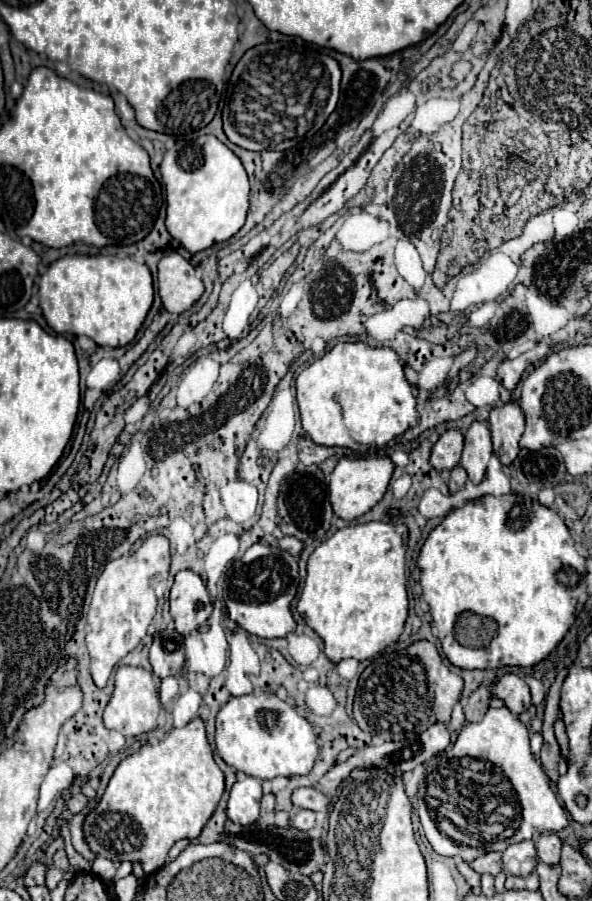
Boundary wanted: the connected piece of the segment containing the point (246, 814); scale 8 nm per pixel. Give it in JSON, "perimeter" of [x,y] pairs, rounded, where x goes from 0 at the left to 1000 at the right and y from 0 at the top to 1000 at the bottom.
{"perimeter":[[[405,861],[389,877],[382,903],[389,910],[409,917],[422,917],[439,908],[439,888],[443,888],[443,866],[426,861]]]}

